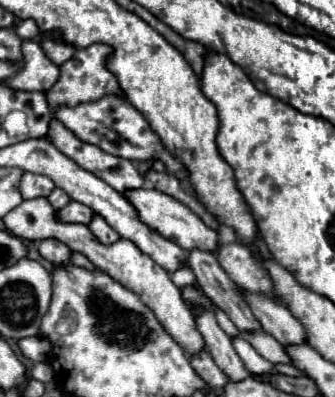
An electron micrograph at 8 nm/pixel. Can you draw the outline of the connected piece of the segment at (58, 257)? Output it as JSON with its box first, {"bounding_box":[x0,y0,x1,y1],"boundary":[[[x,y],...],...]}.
{"bounding_box":[39,239,71,265],"boundary":[[[45,239],[39,243],[39,253],[43,259],[47,259],[53,265],[69,265],[71,263],[71,249],[57,241],[57,239]]]}

